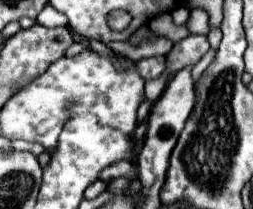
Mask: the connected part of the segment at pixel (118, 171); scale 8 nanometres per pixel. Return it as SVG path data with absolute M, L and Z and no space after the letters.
M122 160L105 168L99 176L99 179L108 182L112 179L126 177L131 181L138 178L138 168L136 164L128 160Z

